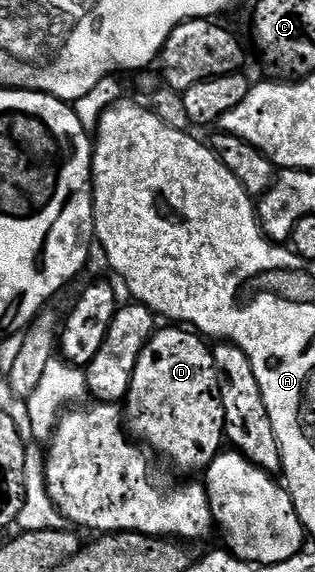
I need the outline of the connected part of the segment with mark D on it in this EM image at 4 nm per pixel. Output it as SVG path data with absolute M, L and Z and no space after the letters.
M181 326L165 327L169 328L158 327L154 331L147 346L143 346L143 354L139 354L139 362L135 362L135 374L131 378L129 393L123 401L123 415L128 431L142 445L173 460L174 466L185 472L193 472L196 468L204 470L222 451L225 440L225 415L213 350L196 331Z

